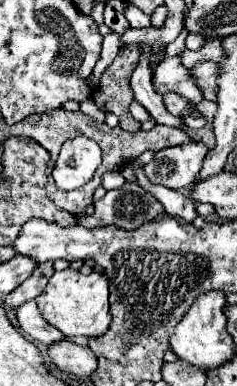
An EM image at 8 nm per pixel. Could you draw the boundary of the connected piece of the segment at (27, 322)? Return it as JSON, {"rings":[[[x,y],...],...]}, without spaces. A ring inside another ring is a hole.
{"rings":[[[26,301],[24,305],[16,307],[16,321],[24,333],[28,333],[32,339],[36,339],[44,345],[64,339],[64,335],[56,327],[52,327],[50,323],[46,323],[42,319],[42,315],[36,307],[36,301]]]}

